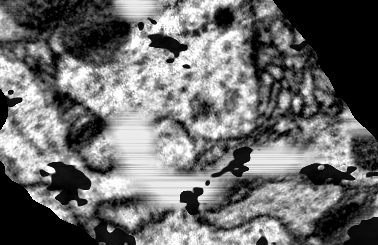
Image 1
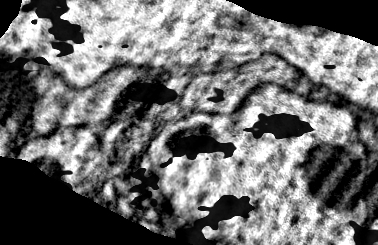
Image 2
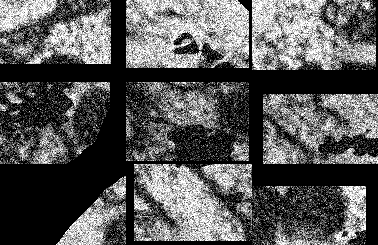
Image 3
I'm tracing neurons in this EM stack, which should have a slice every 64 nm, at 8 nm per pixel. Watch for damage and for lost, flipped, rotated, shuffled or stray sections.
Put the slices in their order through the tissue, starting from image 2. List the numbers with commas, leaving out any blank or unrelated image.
2, 1, 3

